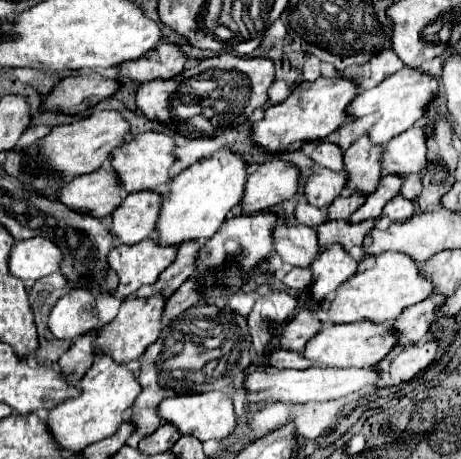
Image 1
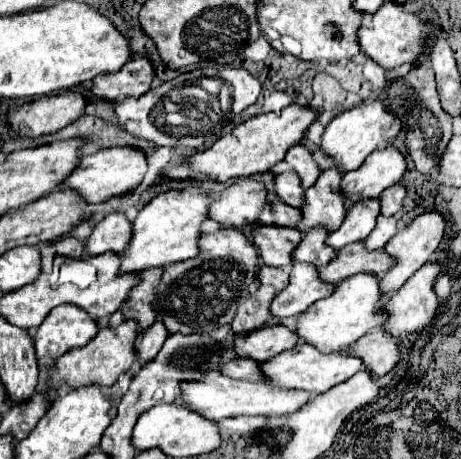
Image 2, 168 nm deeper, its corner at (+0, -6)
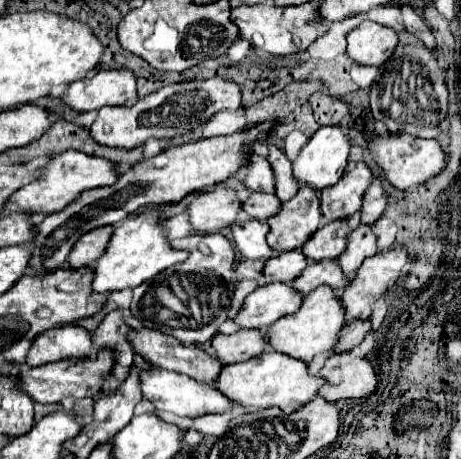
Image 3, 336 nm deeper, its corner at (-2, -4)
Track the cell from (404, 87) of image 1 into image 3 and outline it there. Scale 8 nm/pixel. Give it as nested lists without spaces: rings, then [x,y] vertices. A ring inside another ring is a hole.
[[[341,125],[319,127],[319,131],[303,147],[295,163],[295,177],[315,189],[335,185],[349,163],[351,135]]]

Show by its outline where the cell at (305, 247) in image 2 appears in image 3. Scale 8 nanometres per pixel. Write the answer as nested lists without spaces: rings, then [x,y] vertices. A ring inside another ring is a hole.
[[[291,249],[291,251],[283,251],[277,257],[271,257],[265,261],[265,277],[269,281],[293,281],[295,277],[299,277],[299,273],[303,273],[305,267],[309,267],[313,261],[301,251],[301,249]]]

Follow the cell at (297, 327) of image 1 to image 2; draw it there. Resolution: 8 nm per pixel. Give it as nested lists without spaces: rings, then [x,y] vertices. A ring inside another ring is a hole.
[[[273,325],[273,327],[261,327],[257,331],[251,331],[245,337],[237,337],[233,341],[233,349],[239,357],[249,357],[259,363],[279,355],[281,351],[293,349],[297,345],[299,337],[283,327],[283,325]]]

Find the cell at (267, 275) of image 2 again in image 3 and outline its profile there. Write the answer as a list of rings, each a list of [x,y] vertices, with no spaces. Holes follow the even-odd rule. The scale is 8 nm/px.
[[[239,259],[235,271],[239,277],[245,279],[255,279],[255,281],[263,281],[263,261],[251,261],[251,259]]]

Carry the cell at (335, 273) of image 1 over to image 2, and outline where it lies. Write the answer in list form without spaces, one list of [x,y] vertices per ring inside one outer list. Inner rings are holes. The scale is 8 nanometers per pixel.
[[[295,263],[285,291],[277,291],[271,303],[271,315],[277,319],[301,315],[309,305],[333,293],[333,285],[319,279],[319,271],[307,263]]]

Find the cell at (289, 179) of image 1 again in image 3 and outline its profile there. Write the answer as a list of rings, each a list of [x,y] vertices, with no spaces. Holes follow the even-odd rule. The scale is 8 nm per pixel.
[[[215,187],[189,205],[189,221],[195,233],[215,233],[237,221],[241,201],[229,187]]]

